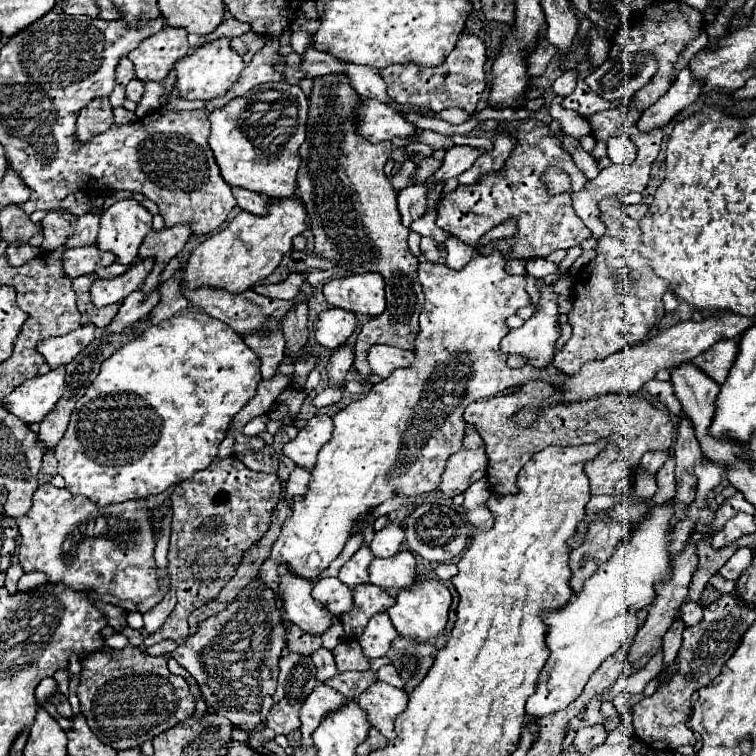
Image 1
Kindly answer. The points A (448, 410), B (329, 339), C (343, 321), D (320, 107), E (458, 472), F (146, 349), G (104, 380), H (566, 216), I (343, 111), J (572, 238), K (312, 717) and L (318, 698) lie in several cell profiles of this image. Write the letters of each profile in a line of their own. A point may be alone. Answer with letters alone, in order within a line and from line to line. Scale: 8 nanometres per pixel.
A
B C
D I
E
F G
H J
K L

